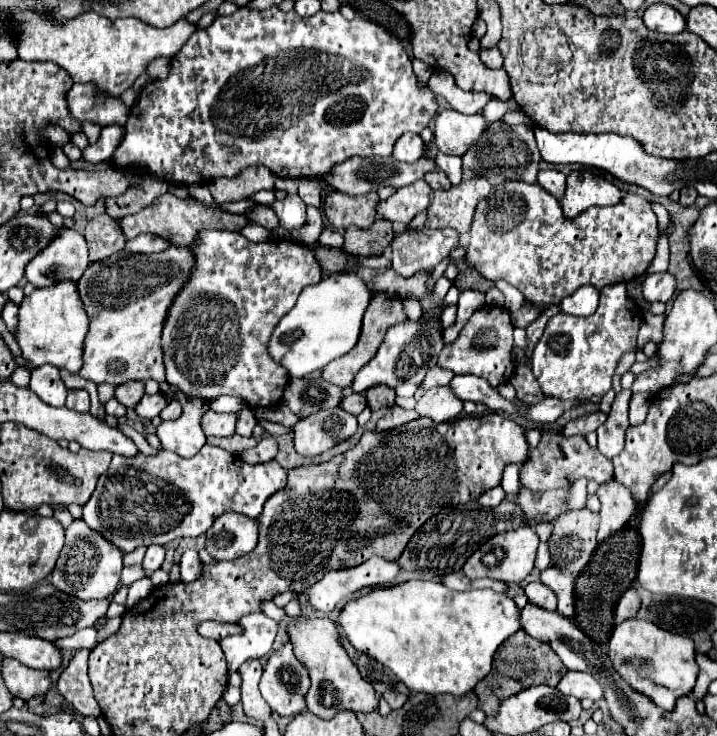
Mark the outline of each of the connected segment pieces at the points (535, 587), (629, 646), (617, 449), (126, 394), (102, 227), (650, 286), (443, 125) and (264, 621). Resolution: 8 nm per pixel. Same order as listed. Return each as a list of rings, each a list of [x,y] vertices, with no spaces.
[[[528,582],[524,592],[526,592],[530,604],[534,604],[538,608],[546,608],[550,612],[556,610],[556,596],[554,596],[554,592],[548,586],[544,586],[542,582]]]
[[[630,618],[620,622],[610,636],[608,656],[618,674],[634,690],[646,694],[664,710],[672,710],[678,696],[692,692],[698,674],[694,642],[686,636],[666,632],[648,620]]]
[[[622,390],[616,396],[614,404],[612,404],[608,420],[596,430],[598,432],[598,450],[606,458],[614,458],[616,454],[622,452],[624,432],[630,426],[628,424],[628,402],[630,402],[630,396],[632,396],[630,390]]]
[[[140,380],[116,386],[116,398],[126,408],[134,408],[142,396],[144,396],[144,382],[140,382]]]
[[[108,214],[96,216],[86,224],[84,230],[84,238],[88,242],[88,250],[90,250],[90,260],[102,260],[118,250],[124,248],[124,234],[118,226],[118,222],[114,218],[110,218]]]
[[[664,272],[664,274],[648,274],[644,284],[642,284],[642,292],[644,298],[648,302],[668,302],[672,298],[676,290],[676,280],[672,274]]]
[[[442,110],[436,116],[436,144],[444,154],[462,156],[486,132],[486,118],[480,114],[460,114],[456,110]]]
[[[252,612],[252,616],[244,616],[238,624],[244,628],[242,636],[226,636],[220,640],[230,670],[236,670],[248,658],[268,656],[278,632],[278,624],[262,612]]]

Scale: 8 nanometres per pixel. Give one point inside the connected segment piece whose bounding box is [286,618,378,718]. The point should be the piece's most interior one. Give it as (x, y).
(336, 685)

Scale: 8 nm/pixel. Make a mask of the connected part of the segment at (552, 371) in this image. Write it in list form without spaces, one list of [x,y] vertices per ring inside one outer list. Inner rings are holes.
[[[612,284],[602,288],[598,310],[592,316],[552,316],[530,358],[530,368],[544,396],[562,400],[604,396],[612,388],[612,376],[620,358],[636,348],[636,334],[640,324],[642,310],[634,300],[628,298],[626,284]]]

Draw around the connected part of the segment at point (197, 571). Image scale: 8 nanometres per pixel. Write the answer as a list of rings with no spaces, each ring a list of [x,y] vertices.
[[[186,550],[182,554],[180,566],[182,566],[180,576],[184,582],[194,582],[194,580],[198,580],[198,576],[202,576],[202,562],[200,562],[196,550]]]

